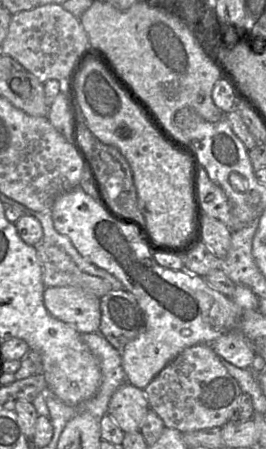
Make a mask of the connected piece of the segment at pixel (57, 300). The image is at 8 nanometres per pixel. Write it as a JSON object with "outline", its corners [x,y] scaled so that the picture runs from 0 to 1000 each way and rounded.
{"outline":[[[173,639],[162,673],[180,697],[214,713],[278,728],[301,744],[372,739],[376,664],[293,639]]]}

